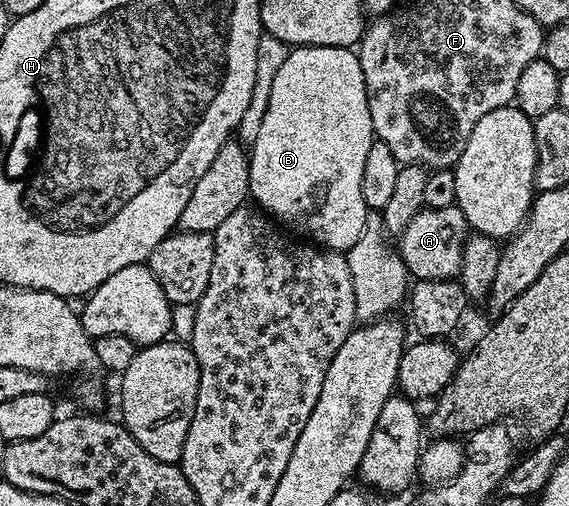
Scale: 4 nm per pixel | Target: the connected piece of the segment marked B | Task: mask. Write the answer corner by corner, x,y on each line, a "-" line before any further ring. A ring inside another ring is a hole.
295,46
290,52
288,61
280,65
276,78
272,80
272,93
268,97
268,113
264,113
264,122
260,124
260,133
256,133
256,141
249,148
250,156
250,194
249,198
267,216
273,217
279,224
287,228
295,227
303,231
307,240
313,241
317,246
328,251
349,251
356,241
360,241
360,233
364,233
364,221
368,214
368,208
364,201
362,182
364,181
364,160
368,158
368,149
376,142
372,117
368,113
368,93
364,73
360,69
360,61
357,54
349,47
300,47

